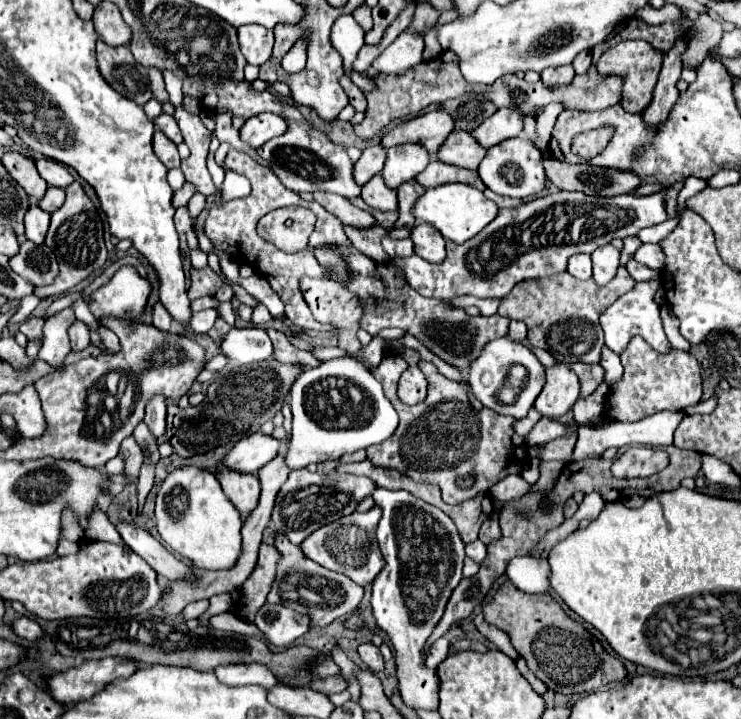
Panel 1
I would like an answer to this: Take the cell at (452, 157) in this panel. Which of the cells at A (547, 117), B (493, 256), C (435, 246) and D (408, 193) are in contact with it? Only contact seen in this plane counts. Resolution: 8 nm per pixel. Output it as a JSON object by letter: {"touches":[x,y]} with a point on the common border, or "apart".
{"A":"apart","B":"apart","C":"apart","D":"apart"}

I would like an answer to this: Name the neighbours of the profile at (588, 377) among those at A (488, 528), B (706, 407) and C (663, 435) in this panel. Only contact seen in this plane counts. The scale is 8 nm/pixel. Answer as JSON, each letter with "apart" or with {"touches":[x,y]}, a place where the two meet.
{"A":"apart","B":"apart","C":"apart"}

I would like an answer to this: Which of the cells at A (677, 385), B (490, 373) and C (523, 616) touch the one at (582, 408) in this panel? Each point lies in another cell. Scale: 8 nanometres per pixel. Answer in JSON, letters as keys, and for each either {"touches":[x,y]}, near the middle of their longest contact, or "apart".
{"A":{"touches":[604,402]},"B":"apart","C":"apart"}

